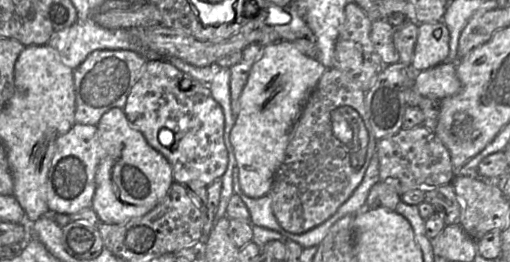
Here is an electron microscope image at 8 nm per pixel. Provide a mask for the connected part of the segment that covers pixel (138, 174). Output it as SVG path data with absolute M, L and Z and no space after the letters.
M121 108L105 112L97 129L101 162L91 208L100 222L106 224L120 224L147 214L165 197L174 182L171 164L131 125Z

